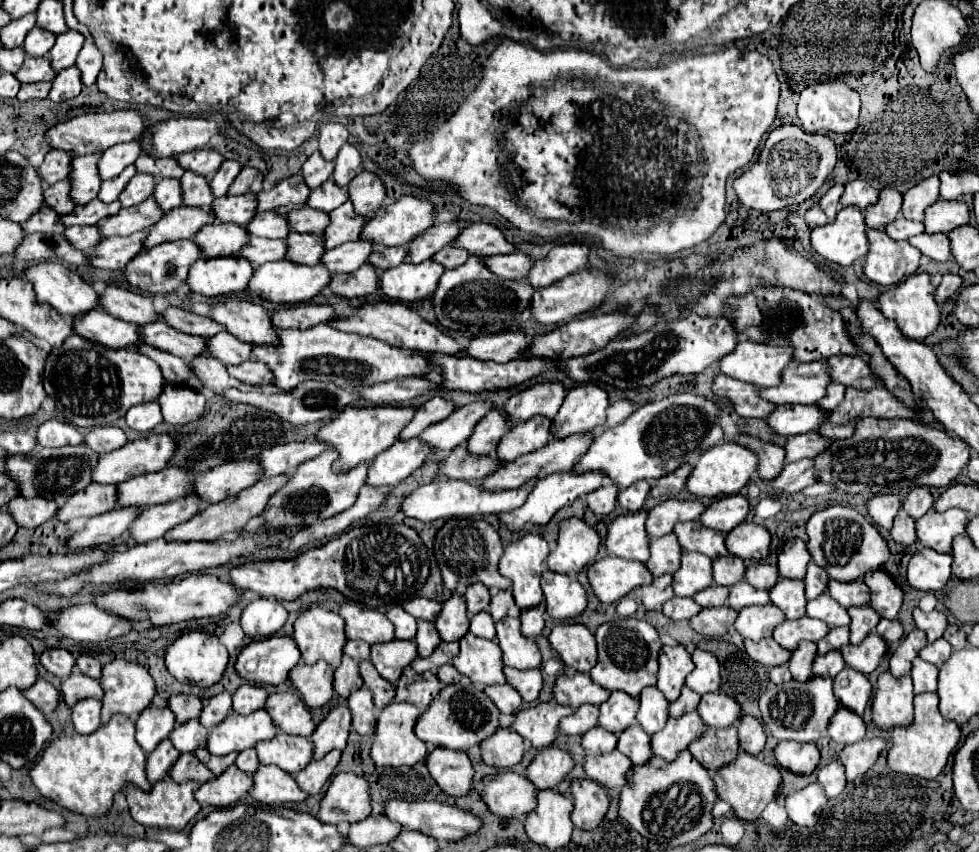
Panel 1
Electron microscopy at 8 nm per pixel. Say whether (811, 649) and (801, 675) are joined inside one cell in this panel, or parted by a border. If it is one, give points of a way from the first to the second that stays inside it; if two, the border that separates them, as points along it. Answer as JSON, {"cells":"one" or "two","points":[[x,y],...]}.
{"cells":"one","points":[[805,662]]}

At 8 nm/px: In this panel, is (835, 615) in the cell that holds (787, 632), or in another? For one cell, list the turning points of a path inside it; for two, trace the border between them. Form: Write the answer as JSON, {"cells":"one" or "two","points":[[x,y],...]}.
{"cells":"two","points":[[807,615],[811,618],[816,618],[822,620],[824,623],[827,623],[830,629]]}

